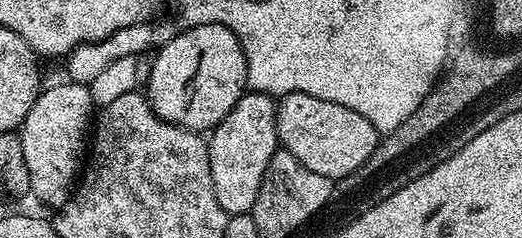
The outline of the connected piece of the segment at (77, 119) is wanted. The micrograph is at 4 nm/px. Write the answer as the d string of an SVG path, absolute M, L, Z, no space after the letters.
M63 82L41 90L18 131L22 154L26 156L26 169L30 172L31 198L51 209L60 208L73 193L82 171L86 144L90 139L90 120L94 115L92 95L88 92L91 90L82 83Z

